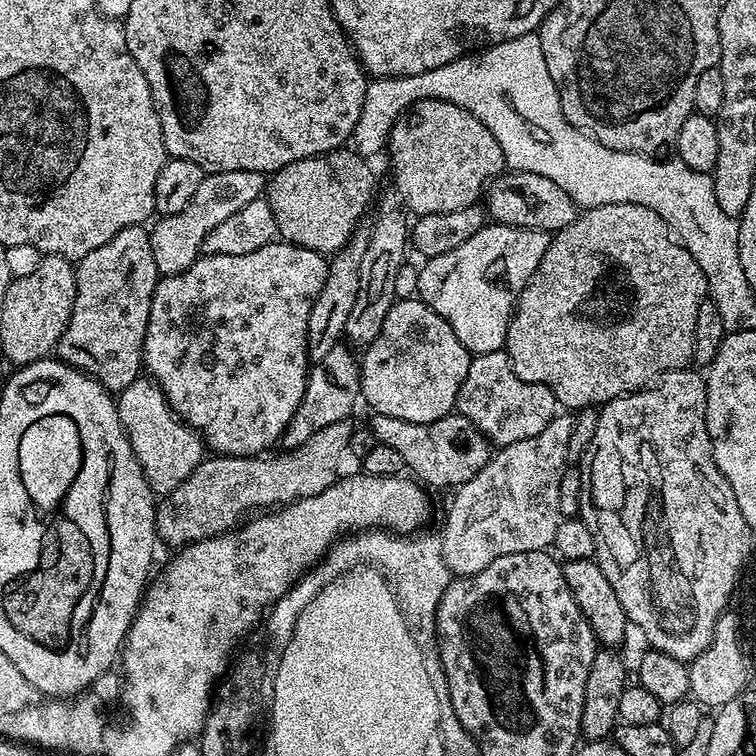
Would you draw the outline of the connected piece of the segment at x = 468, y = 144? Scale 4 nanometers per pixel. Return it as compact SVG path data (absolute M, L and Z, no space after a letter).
M423 100L398 117L386 152L392 155L392 180L403 207L416 216L473 207L506 168L498 138L470 110L445 100Z

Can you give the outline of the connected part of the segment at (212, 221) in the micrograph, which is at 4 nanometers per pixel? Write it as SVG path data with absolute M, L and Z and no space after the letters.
M226 170L207 173L202 186L194 190L194 198L190 198L189 204L181 212L170 216L160 216L151 225L148 233L150 251L154 254L154 266L161 277L185 272L201 255L206 242L206 234L210 234L214 226L226 222L230 214L238 214L242 206L261 199L265 192L266 176L258 170Z

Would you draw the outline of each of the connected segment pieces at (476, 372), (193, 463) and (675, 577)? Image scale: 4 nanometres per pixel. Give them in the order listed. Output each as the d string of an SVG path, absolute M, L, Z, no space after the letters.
M501 350L473 355L470 370L466 370L466 382L462 382L458 390L455 411L469 420L493 445L503 446L542 434L558 414L558 405L546 386L522 382L522 378L514 374L514 366L510 366L507 351Z
M141 378L130 382L126 390L115 397L118 418L126 430L126 438L134 450L134 458L138 458L138 466L142 466L142 474L157 497L168 496L206 458L206 445L196 429L177 416L176 411L168 405L164 391L155 380Z
M676 368L672 372L663 372L638 392L630 392L626 396L614 398L608 404L599 409L600 417L598 426L594 429L594 438L590 442L586 453L586 459L582 464L582 479L580 481L580 510L579 519L594 534L594 546L596 547L595 561L602 566L602 574L614 586L614 594L618 594L618 602L622 602L622 610L626 610L629 625L640 627L640 632L649 640L651 647L668 654L671 658L683 662L691 662L702 654L702 650L712 642L714 627L712 620L719 612L720 606L728 594L728 588L732 584L732 575L739 568L740 560L748 548L748 530L745 528L744 520L736 512L736 504L729 492L730 482L718 470L712 453L712 439L706 430L704 411L706 410L706 386L705 377L688 368Z

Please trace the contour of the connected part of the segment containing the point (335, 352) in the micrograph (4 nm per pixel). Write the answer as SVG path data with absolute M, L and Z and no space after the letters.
M347 343L331 347L321 360L315 361L308 369L308 381L306 390L302 394L302 402L290 418L282 437L285 449L297 448L310 438L310 434L318 434L318 430L330 426L333 422L342 422L349 419L356 408L356 400L361 399L360 394L360 360L352 352L353 349Z

